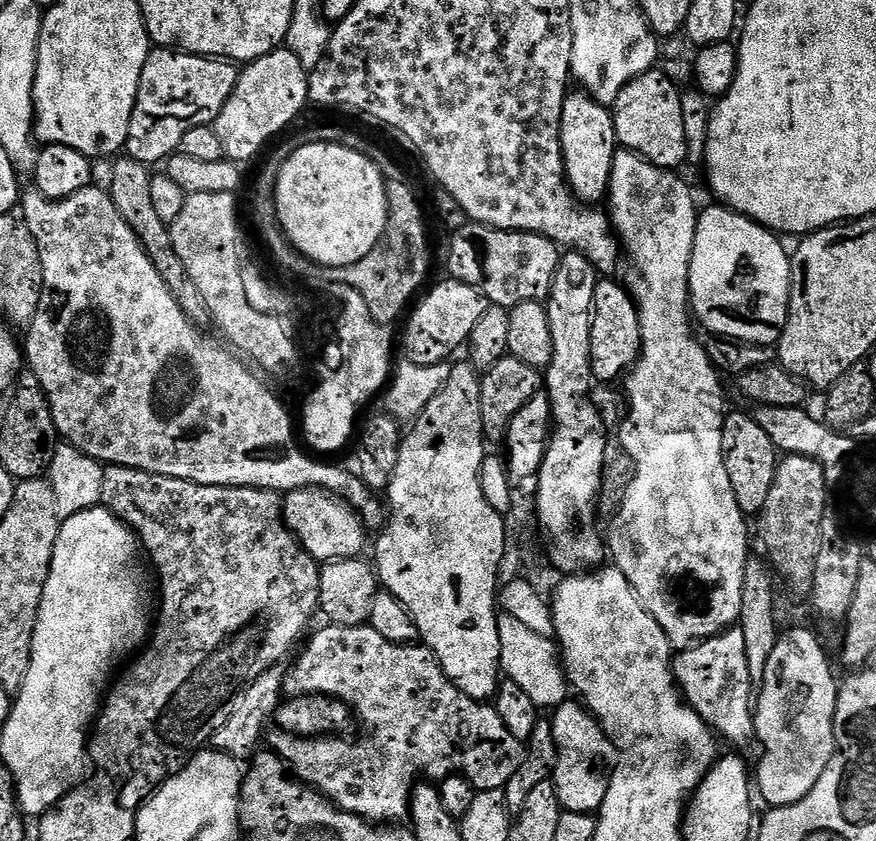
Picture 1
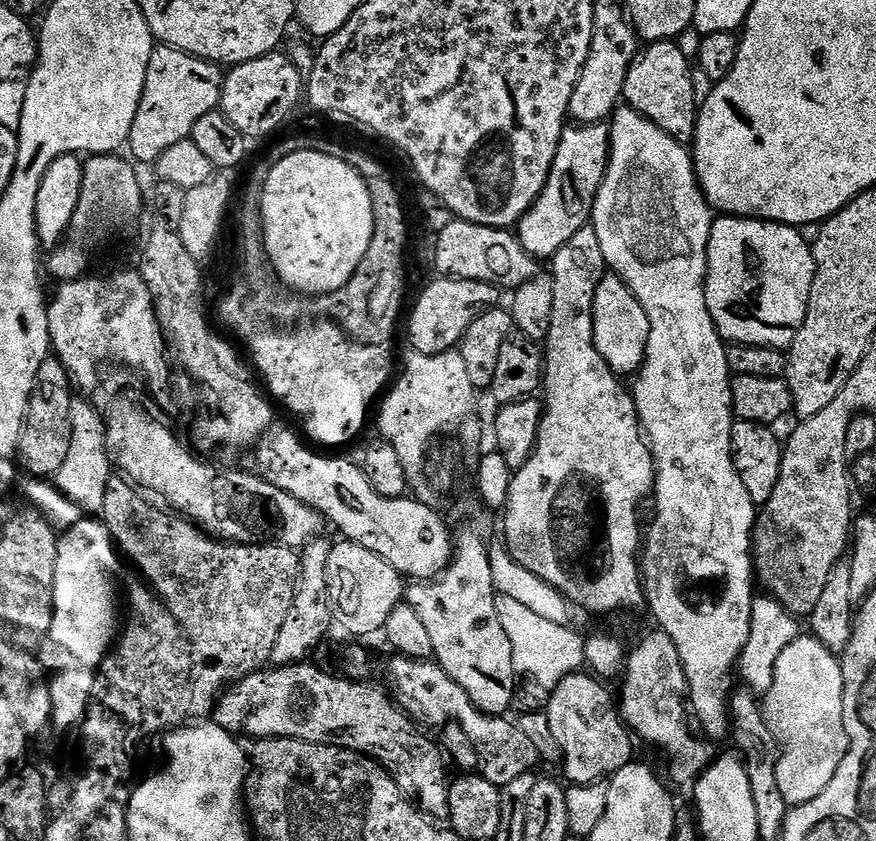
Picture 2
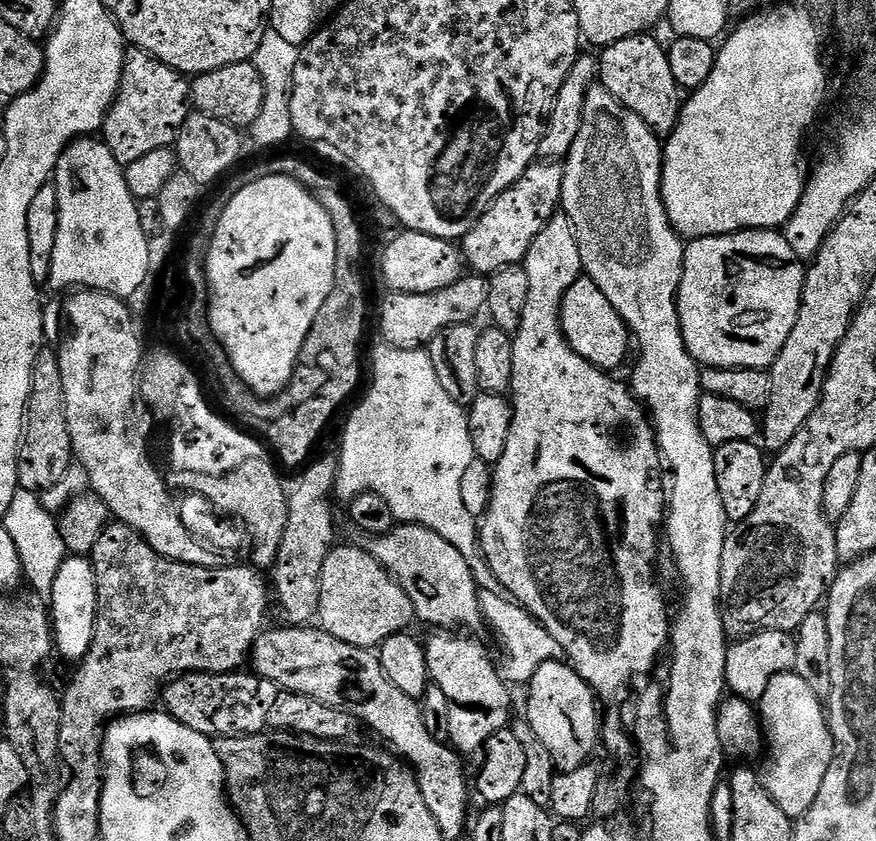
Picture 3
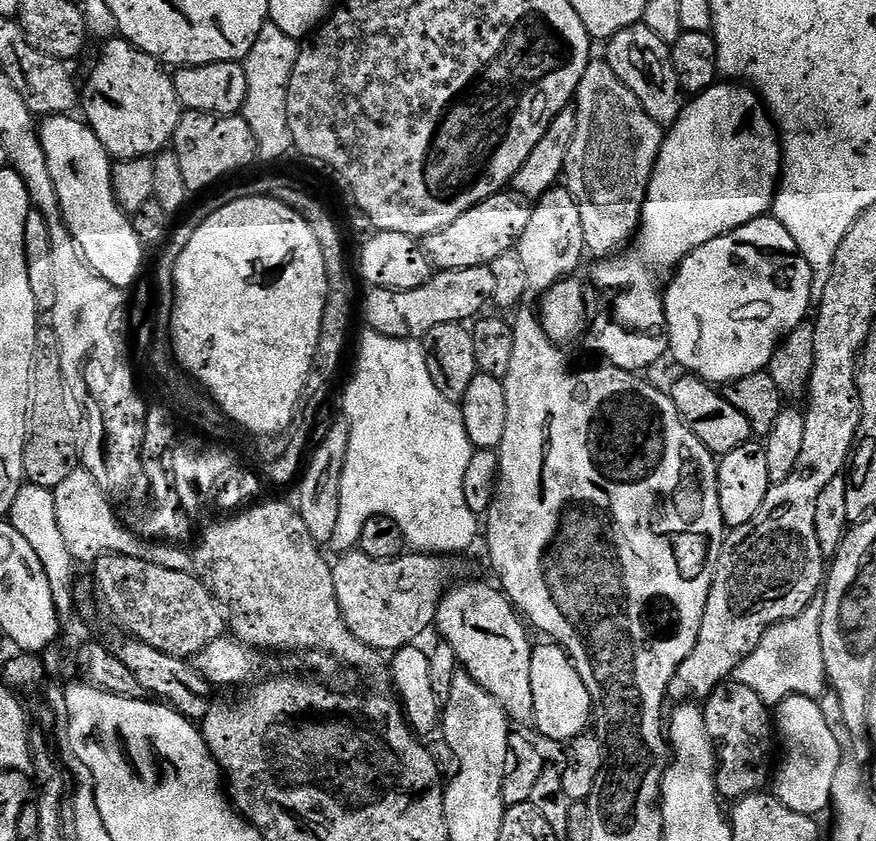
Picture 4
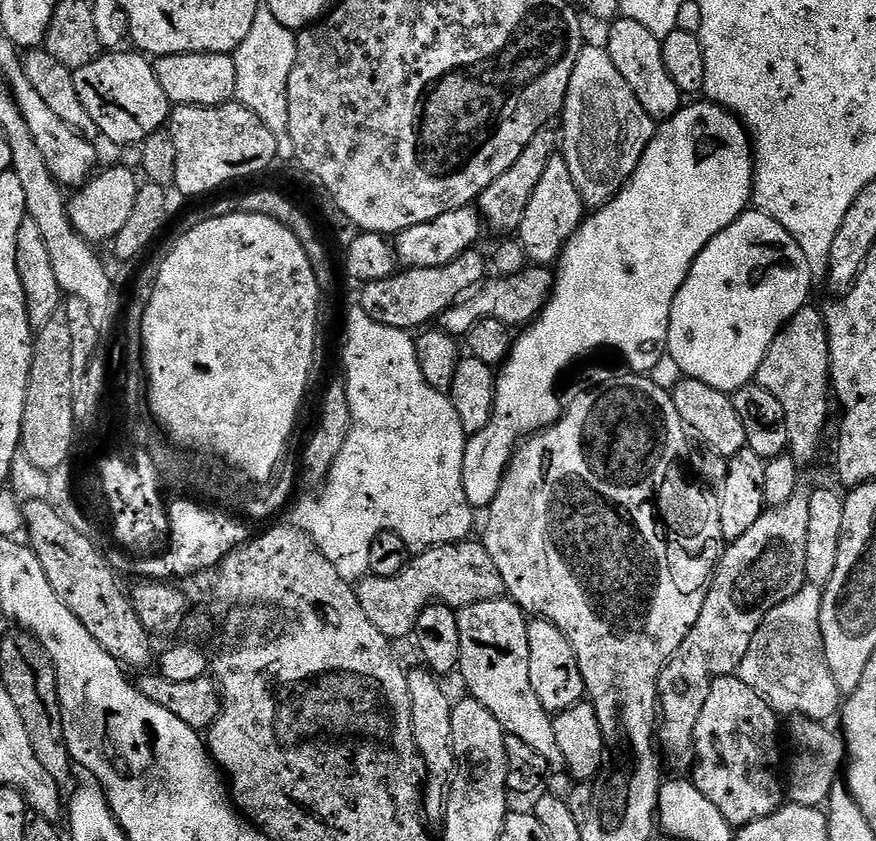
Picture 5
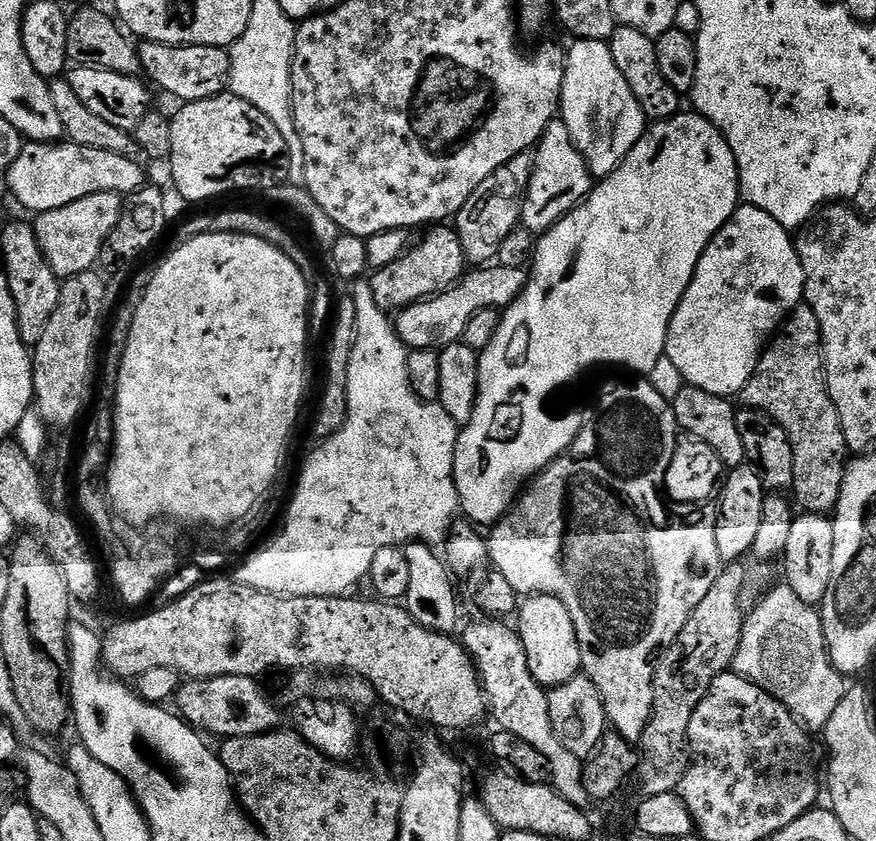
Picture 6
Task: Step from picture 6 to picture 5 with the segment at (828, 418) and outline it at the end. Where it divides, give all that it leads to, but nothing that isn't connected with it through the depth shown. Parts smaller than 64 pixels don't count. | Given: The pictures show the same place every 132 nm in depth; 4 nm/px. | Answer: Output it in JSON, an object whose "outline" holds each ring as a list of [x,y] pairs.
{"outline":[[[812,307],[800,308],[774,338],[766,358],[762,358],[762,366],[758,366],[755,379],[755,383],[770,390],[770,394],[782,402],[782,410],[786,410],[790,455],[801,466],[807,466],[819,454],[832,404],[834,408],[828,323],[824,320],[824,312]]]}

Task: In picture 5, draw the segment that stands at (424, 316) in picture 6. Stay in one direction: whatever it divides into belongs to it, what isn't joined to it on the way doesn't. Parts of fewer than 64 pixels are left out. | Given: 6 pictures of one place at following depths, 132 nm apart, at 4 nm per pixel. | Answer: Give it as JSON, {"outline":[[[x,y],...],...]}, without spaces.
{"outline":[[[529,266],[517,276],[500,276],[495,279],[489,279],[467,298],[447,308],[438,321],[440,331],[464,338],[470,330],[474,330],[474,326],[478,326],[478,322],[486,318],[498,318],[498,322],[506,322],[513,326],[527,326],[548,305],[548,299],[552,297],[552,287],[556,285],[553,269],[548,266]]]}

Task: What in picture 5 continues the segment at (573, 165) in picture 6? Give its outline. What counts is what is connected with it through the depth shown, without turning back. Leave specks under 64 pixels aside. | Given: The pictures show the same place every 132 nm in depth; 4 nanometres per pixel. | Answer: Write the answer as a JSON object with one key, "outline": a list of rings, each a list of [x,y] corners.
{"outline":[[[563,155],[552,156],[550,166],[546,166],[546,171],[542,173],[542,179],[530,198],[530,206],[526,206],[526,215],[522,217],[522,226],[518,233],[518,239],[526,250],[529,261],[536,266],[555,265],[585,215],[584,200],[578,194],[578,186],[574,186],[570,166],[564,161]]]}

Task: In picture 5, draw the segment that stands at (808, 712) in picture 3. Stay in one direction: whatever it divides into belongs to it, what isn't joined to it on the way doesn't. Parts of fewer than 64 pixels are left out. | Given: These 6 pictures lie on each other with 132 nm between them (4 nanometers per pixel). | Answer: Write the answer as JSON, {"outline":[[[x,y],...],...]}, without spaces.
{"outline":[[[795,717],[787,725],[786,736],[792,739],[792,765],[786,768],[786,796],[793,804],[820,808],[827,801],[842,769],[846,764],[846,749],[843,735],[828,729],[827,723]]]}

